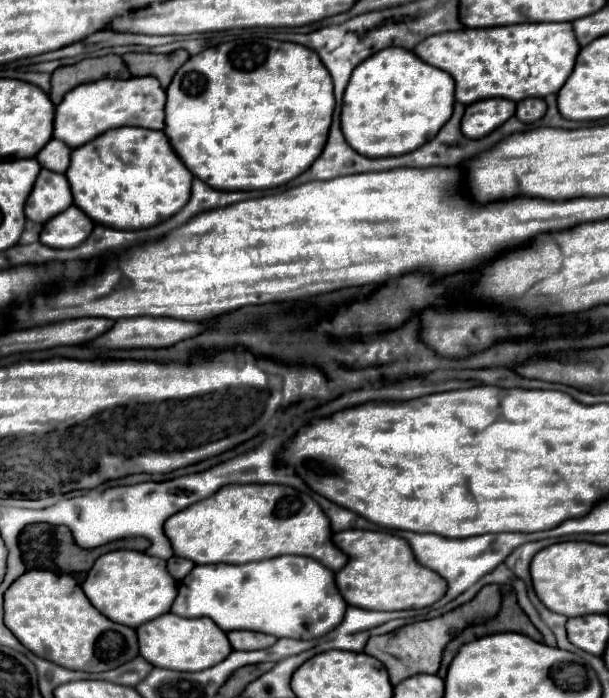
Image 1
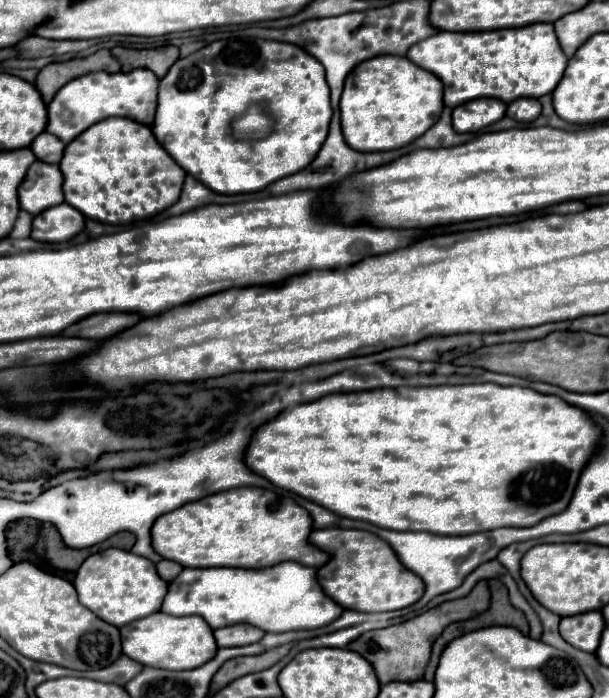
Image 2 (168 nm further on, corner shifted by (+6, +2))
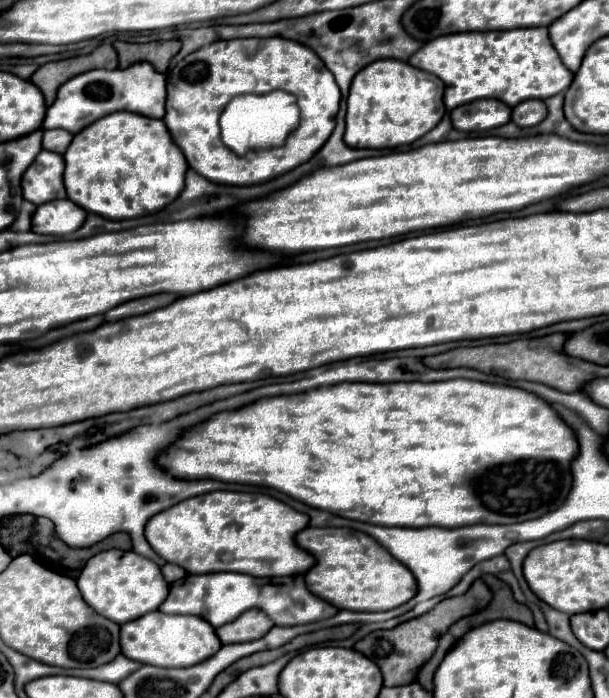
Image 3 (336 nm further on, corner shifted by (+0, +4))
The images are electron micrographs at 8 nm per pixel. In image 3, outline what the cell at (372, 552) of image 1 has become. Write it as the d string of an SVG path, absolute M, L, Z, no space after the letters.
M304 528L298 534L298 544L306 552L316 556L316 566L306 572L306 586L316 596L322 596L326 602L334 604L340 610L354 610L354 612L382 612L392 610L396 606L406 604L418 592L418 582L412 572L398 562L382 544L378 544L372 536L352 528Z

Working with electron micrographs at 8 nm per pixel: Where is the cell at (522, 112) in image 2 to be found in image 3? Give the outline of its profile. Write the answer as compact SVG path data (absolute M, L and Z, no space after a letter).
M524 100L512 108L512 122L520 128L530 128L546 118L546 104L542 100Z

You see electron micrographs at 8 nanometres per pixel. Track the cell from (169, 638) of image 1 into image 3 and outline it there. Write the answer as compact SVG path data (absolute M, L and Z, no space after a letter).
M148 612L138 620L126 622L120 628L120 644L122 654L140 664L154 664L162 668L186 668L208 660L222 646L216 630L206 624L200 616L181 616L164 614L164 612Z

